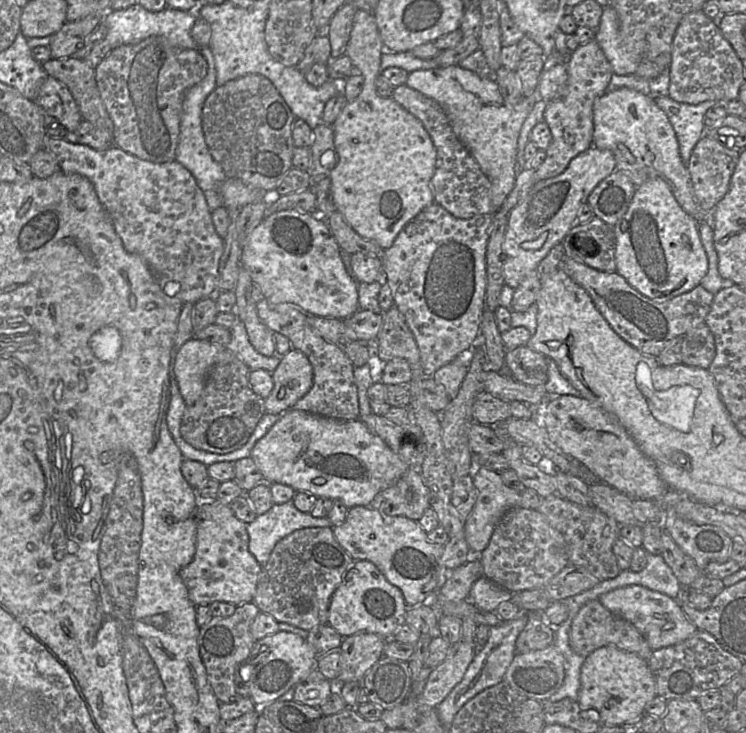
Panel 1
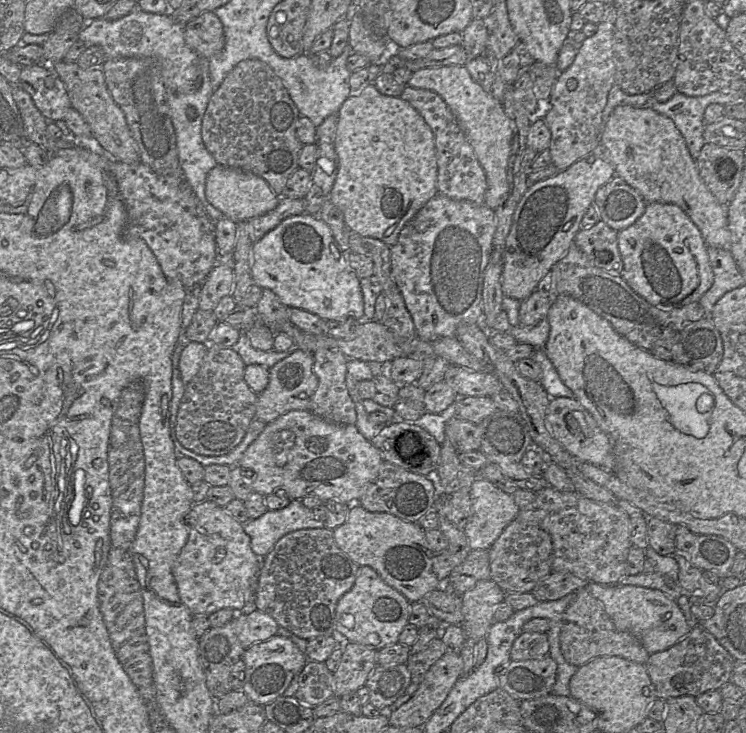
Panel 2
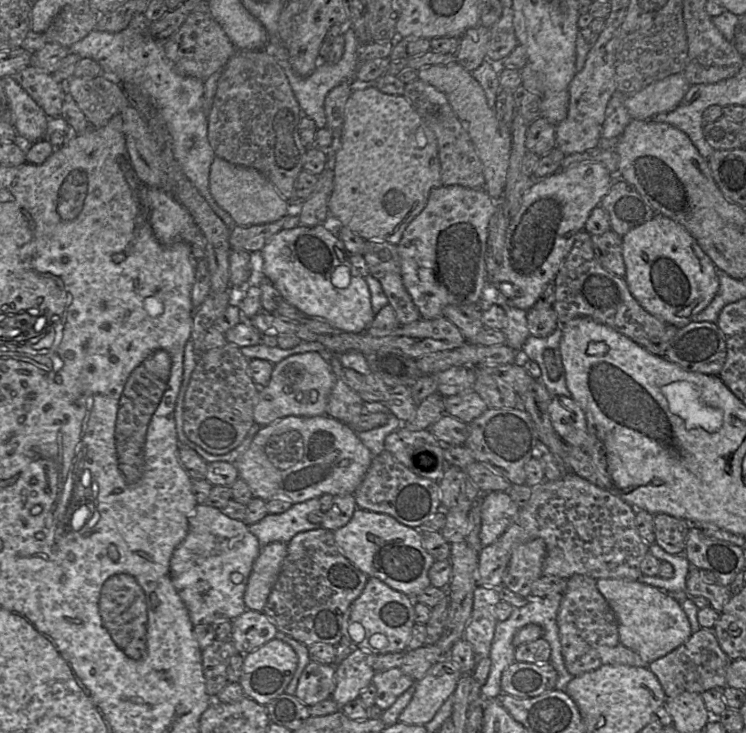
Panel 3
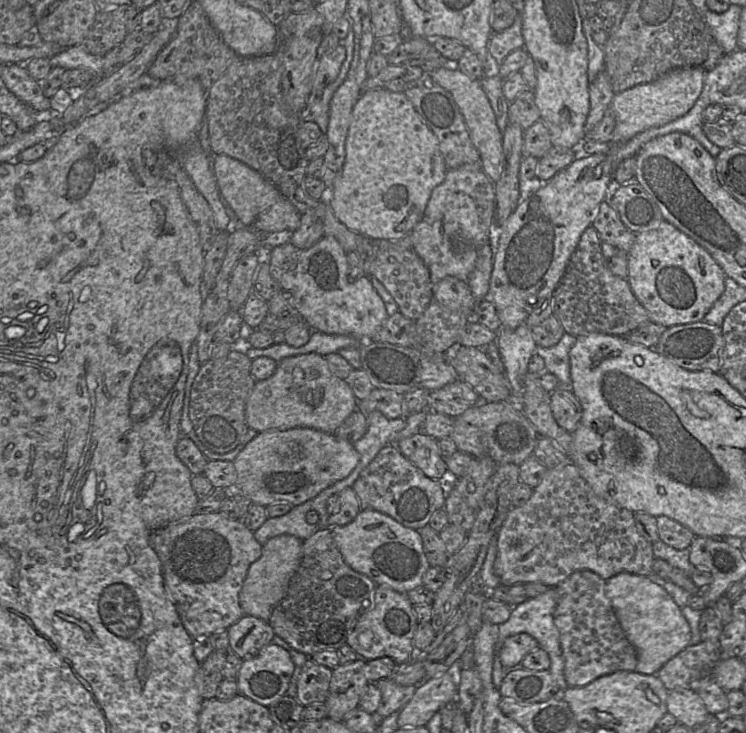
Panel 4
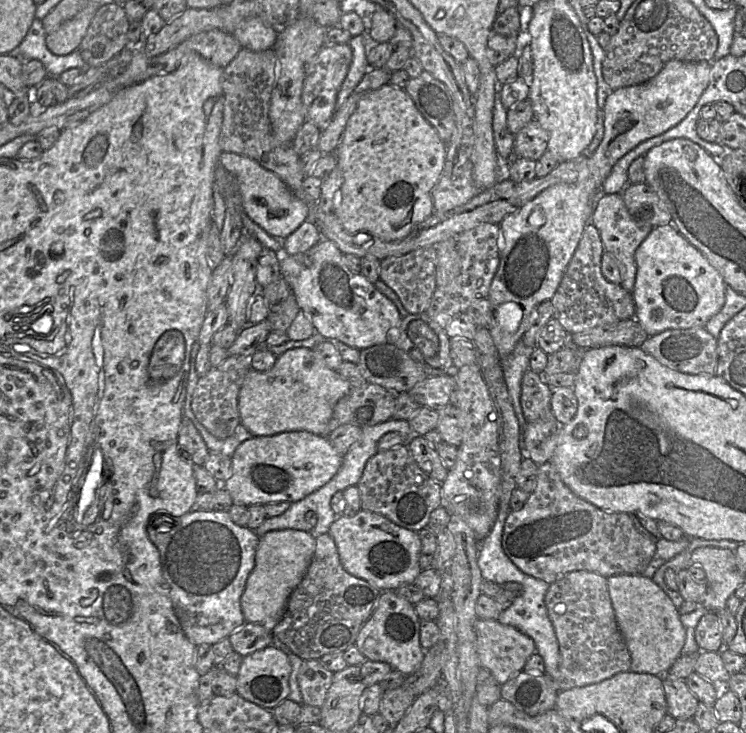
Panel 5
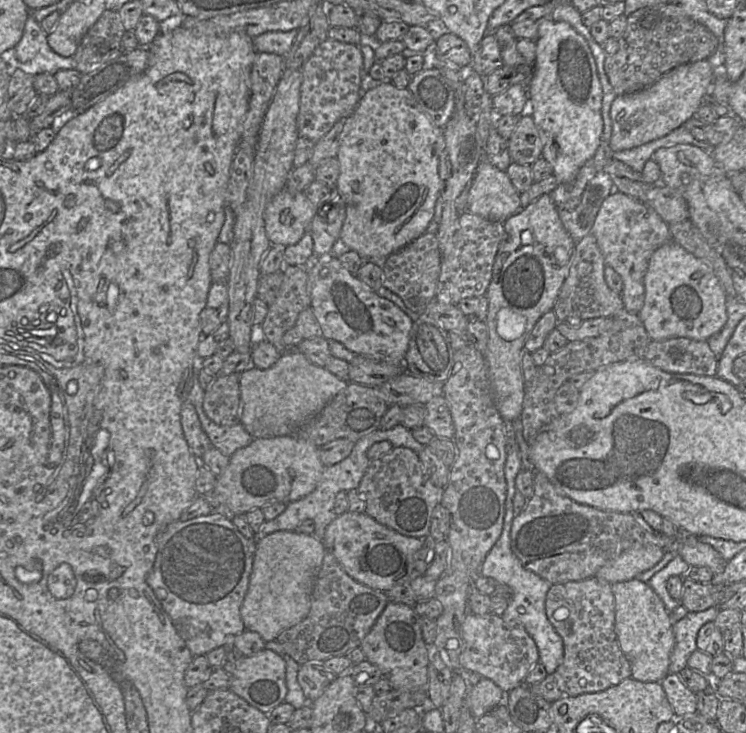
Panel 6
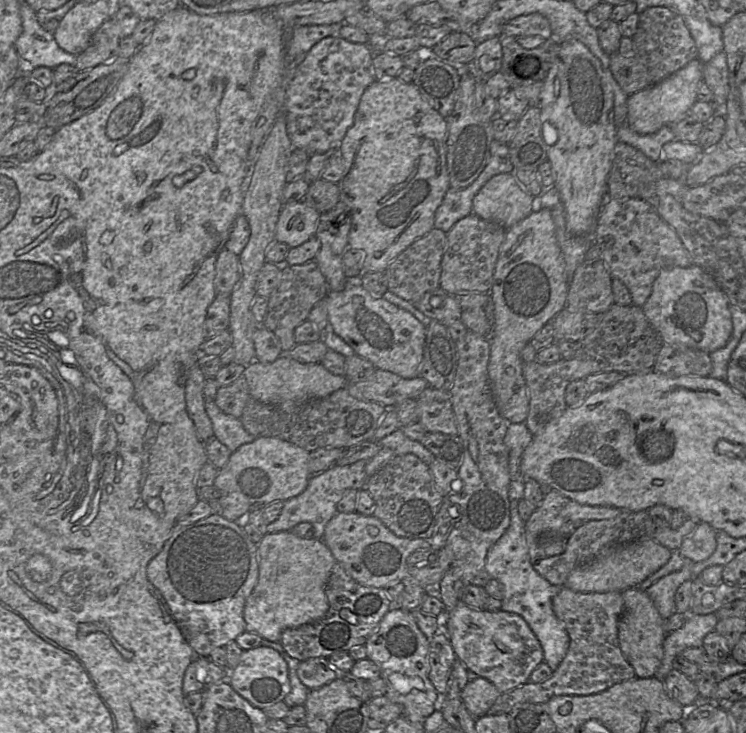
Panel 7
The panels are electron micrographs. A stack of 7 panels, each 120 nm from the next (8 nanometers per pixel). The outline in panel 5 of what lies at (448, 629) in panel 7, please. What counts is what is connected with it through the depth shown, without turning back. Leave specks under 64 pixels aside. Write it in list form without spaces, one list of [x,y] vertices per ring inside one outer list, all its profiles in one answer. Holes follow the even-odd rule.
[[[477,619],[474,630],[480,668],[488,669],[494,681],[499,685],[503,685],[521,672],[528,658],[536,652],[535,643],[529,636],[513,626],[501,624],[498,620]]]

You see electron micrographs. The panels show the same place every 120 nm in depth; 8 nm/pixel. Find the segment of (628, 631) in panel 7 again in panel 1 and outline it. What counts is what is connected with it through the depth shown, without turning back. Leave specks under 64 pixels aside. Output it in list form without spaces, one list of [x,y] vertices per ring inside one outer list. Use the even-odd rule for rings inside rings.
[[[640,585],[612,590],[602,594],[598,601],[612,614],[633,624],[645,638],[651,650],[676,645],[691,637],[698,630],[676,600]]]

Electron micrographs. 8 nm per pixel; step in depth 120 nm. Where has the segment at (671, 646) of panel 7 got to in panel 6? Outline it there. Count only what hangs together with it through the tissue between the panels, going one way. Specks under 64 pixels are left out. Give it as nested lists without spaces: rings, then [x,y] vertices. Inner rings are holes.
[[[710,607],[701,612],[689,612],[673,625],[675,643],[670,656],[669,673],[678,674],[688,667],[690,655],[698,649],[697,635],[700,628],[708,622],[715,621],[719,610],[719,607]]]

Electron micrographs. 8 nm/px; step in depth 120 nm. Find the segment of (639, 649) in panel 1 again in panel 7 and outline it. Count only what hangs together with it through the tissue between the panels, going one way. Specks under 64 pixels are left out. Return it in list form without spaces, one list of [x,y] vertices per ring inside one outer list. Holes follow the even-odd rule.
[[[561,586],[552,600],[557,618],[563,622],[570,643],[566,656],[544,682],[527,682],[509,692],[500,694],[487,714],[509,714],[518,704],[544,704],[560,695],[583,696],[600,693],[611,686],[632,679],[633,667],[620,649],[618,622],[623,611],[622,592],[576,592]]]

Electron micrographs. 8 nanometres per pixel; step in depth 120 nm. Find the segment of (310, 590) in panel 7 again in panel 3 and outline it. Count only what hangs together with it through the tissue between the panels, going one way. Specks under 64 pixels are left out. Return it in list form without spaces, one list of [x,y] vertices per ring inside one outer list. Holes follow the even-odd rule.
[[[272,542],[261,548],[244,593],[246,610],[263,612],[287,555],[287,544]]]

